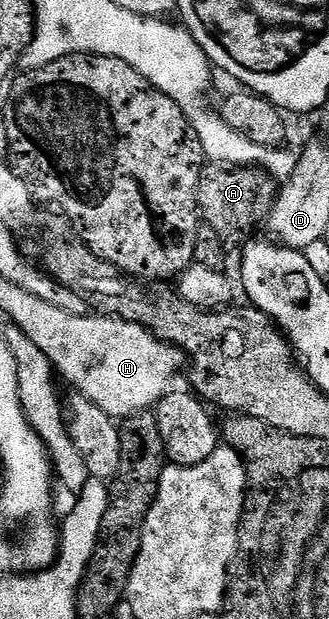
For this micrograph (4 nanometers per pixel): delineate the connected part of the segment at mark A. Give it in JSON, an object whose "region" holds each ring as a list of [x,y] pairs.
{"region":[[[220,163],[206,164],[201,171],[197,188],[197,208],[202,222],[216,235],[229,251],[240,250],[254,236],[257,225],[264,226],[273,212],[279,192],[278,182],[264,168],[230,167]]]}

